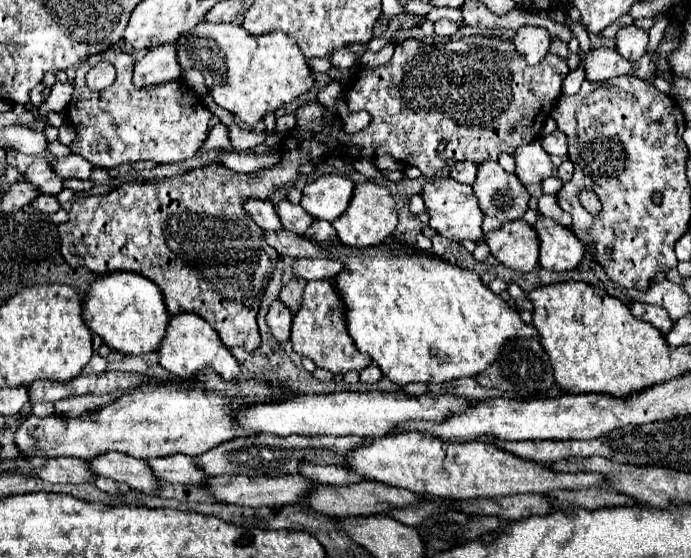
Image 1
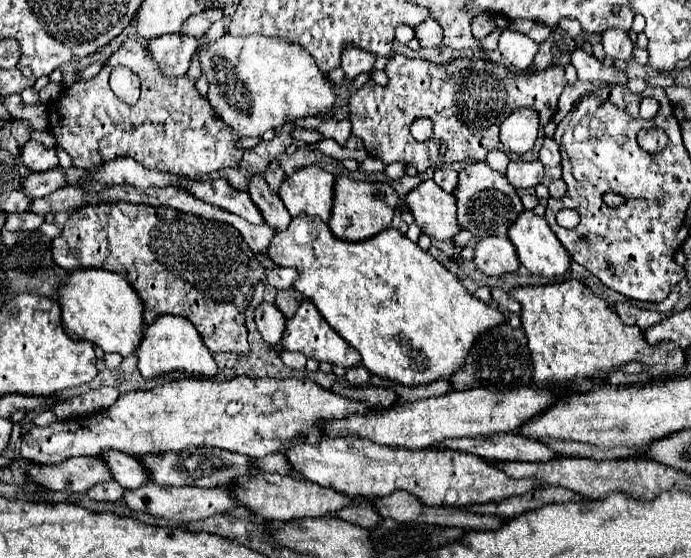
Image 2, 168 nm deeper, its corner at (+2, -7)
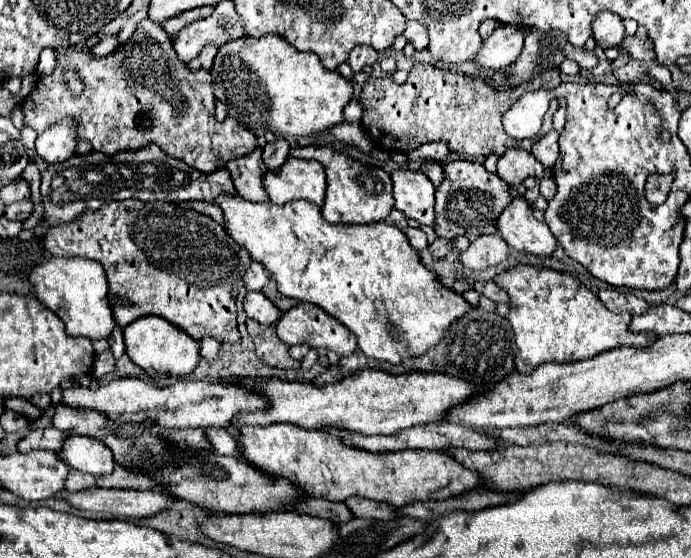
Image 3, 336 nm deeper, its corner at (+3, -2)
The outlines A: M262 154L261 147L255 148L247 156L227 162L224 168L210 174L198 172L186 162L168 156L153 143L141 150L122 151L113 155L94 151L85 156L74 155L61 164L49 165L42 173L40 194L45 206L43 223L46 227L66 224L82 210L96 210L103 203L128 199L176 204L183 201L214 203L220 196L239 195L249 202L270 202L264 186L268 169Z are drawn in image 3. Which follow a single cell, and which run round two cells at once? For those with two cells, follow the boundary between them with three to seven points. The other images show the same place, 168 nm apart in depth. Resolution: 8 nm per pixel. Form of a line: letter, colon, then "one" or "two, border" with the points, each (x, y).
A: two, border (226, 167), (232, 181), (238, 194)

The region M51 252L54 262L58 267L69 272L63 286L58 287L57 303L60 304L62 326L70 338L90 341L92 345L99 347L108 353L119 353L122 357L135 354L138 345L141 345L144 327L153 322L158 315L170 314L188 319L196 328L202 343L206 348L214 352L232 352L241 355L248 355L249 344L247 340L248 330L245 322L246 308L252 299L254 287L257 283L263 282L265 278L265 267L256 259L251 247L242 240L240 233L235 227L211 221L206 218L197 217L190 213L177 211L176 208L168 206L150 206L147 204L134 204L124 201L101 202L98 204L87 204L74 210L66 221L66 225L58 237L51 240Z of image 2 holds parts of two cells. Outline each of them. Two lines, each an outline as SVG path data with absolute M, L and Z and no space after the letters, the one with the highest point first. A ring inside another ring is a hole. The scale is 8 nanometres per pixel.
M124 201L101 202L74 210L60 235L51 240L51 252L54 262L67 272L95 268L122 275L141 299L145 326L152 323L158 315L184 317L196 328L202 343L211 353L228 351L248 355L245 312L252 299L254 287L264 281L266 269L235 227L168 206Z
M95 268L71 271L63 286L58 287L56 300L60 304L62 326L70 338L90 341L105 354L119 353L122 357L135 354L141 345L145 327L143 305L119 273Z

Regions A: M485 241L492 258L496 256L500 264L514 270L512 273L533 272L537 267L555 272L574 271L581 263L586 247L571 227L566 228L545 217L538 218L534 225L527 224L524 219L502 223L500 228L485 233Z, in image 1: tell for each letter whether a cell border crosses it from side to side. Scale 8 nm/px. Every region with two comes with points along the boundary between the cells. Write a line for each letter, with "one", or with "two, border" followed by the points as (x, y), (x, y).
A: two, border (533, 225), (538, 240), (539, 251), (537, 261), (539, 266)

